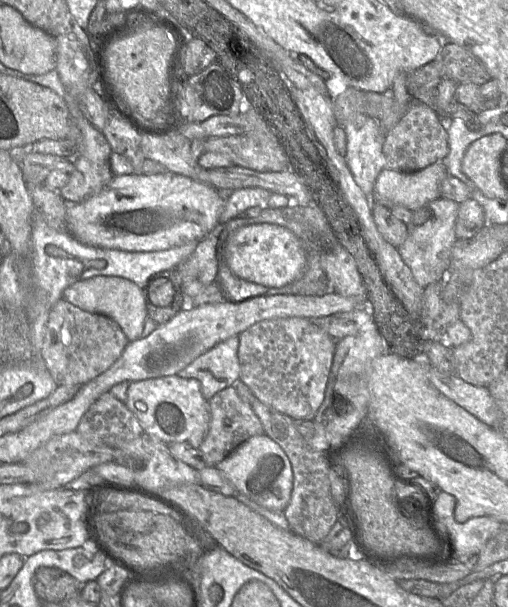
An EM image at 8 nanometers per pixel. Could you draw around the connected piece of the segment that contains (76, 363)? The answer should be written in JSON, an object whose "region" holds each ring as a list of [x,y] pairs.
{"region":[[[60,299],[49,312],[41,359],[57,386],[82,386],[107,370],[120,357],[128,343],[120,325],[112,318],[82,310]]]}

